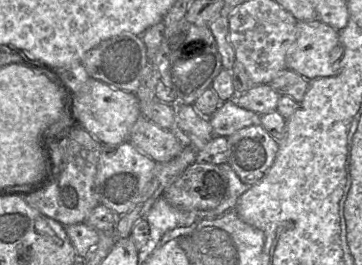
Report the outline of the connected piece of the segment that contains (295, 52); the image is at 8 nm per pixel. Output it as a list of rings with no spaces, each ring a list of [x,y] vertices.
[[[318,19],[297,22],[297,36],[286,56],[286,67],[308,81],[338,75],[342,71],[344,48],[339,32]]]

